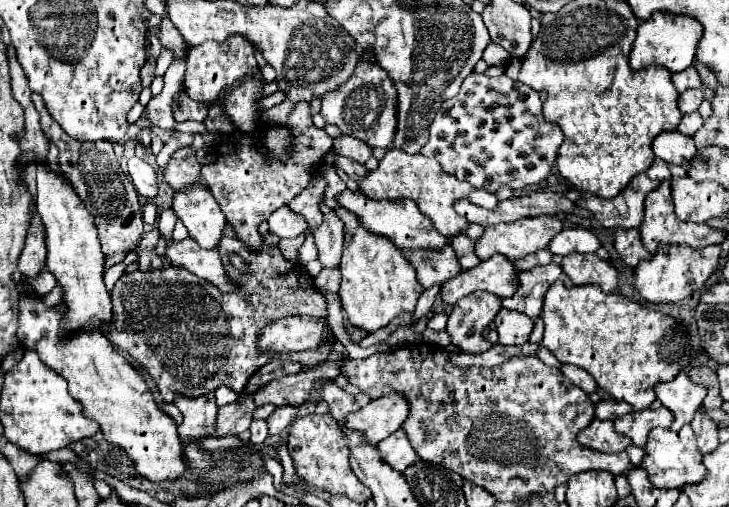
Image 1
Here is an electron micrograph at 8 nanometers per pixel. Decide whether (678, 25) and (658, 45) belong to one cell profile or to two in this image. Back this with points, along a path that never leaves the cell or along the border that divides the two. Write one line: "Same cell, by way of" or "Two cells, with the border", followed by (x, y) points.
Same cell, by way of (666, 34)

